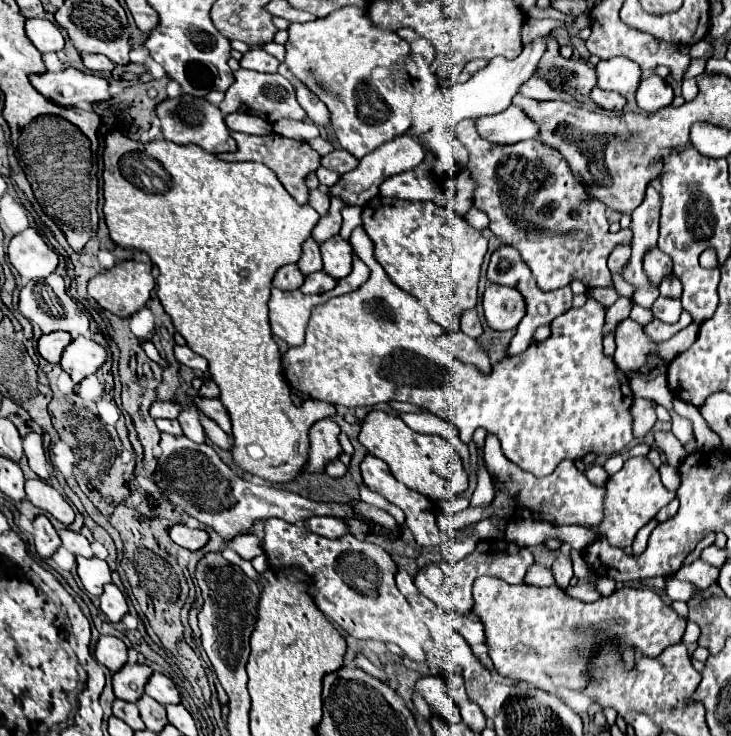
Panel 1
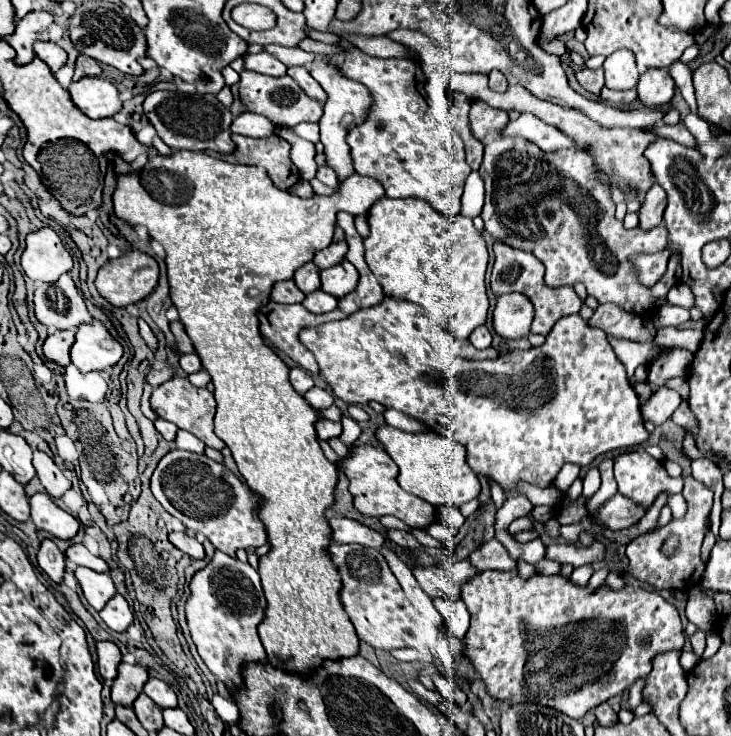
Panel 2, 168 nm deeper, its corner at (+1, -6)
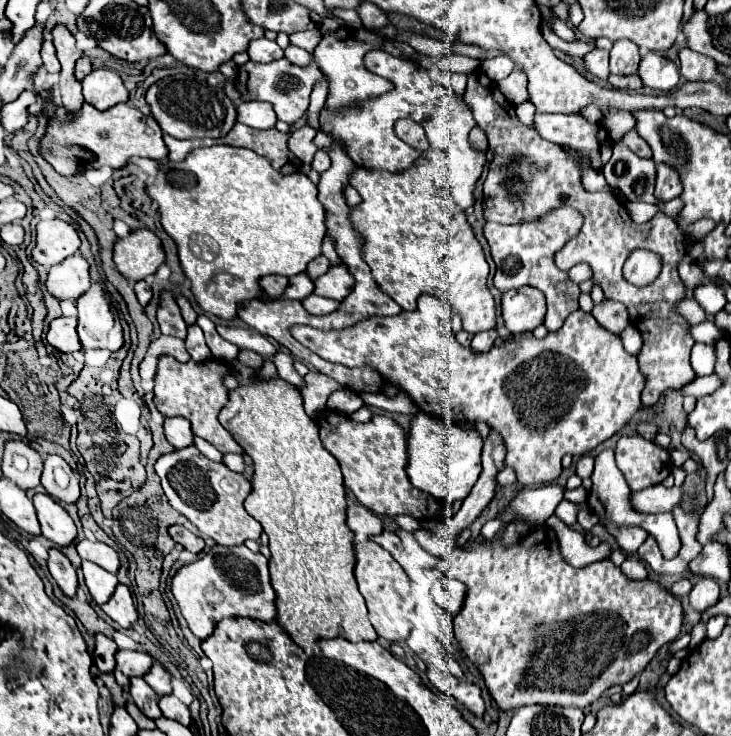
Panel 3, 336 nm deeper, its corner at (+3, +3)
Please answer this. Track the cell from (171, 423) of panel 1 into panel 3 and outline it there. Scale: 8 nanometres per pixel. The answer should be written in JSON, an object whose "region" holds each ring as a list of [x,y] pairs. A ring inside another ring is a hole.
{"region":[[[194,438],[194,446],[196,446],[204,456],[208,456],[210,460],[214,460],[214,462],[224,462],[224,460],[222,460],[222,454],[220,454],[210,442],[204,442],[202,438]]]}

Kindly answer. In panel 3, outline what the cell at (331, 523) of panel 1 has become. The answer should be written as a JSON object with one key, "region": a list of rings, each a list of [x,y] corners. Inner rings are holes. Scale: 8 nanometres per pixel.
{"region":[[[362,504],[348,508],[348,526],[358,540],[366,540],[368,536],[382,532],[382,520]]]}

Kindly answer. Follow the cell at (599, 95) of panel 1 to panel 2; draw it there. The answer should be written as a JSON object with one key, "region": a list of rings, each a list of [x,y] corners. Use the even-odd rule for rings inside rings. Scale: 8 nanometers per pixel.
{"region":[[[602,87],[600,99],[608,105],[614,105],[614,107],[626,107],[636,99],[636,91],[634,89],[630,89],[630,91],[612,91],[608,87]]]}

